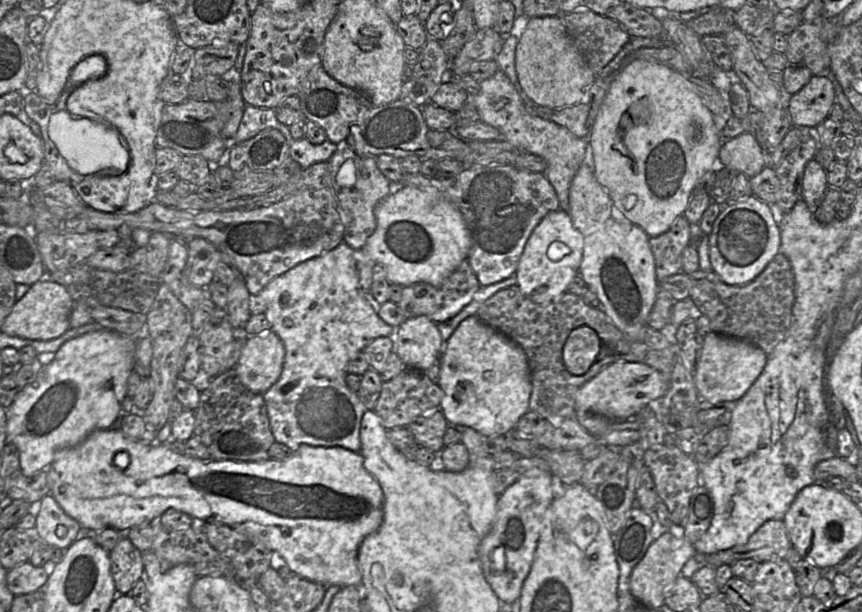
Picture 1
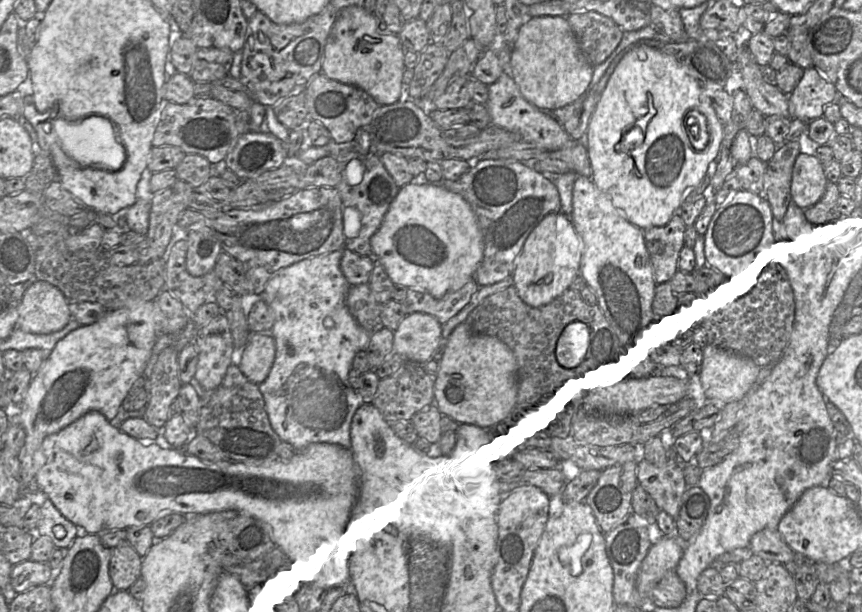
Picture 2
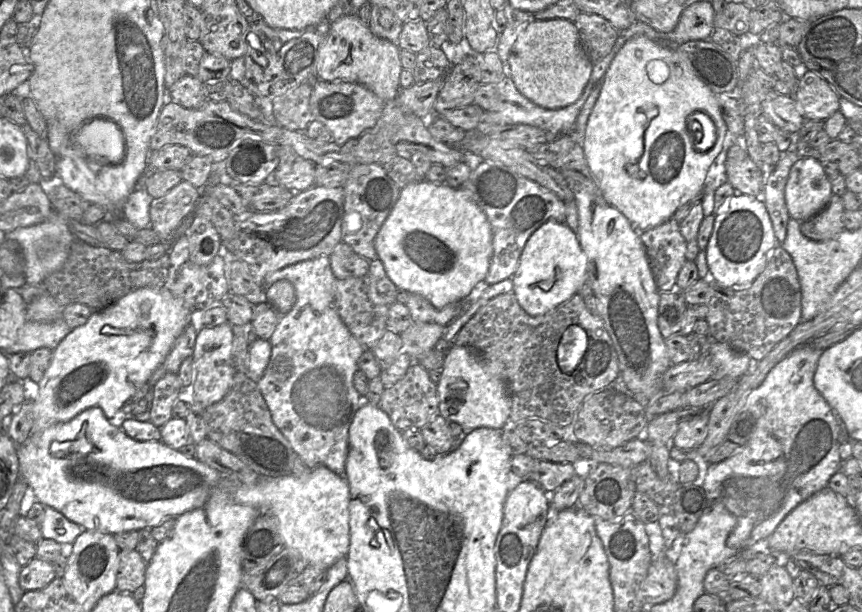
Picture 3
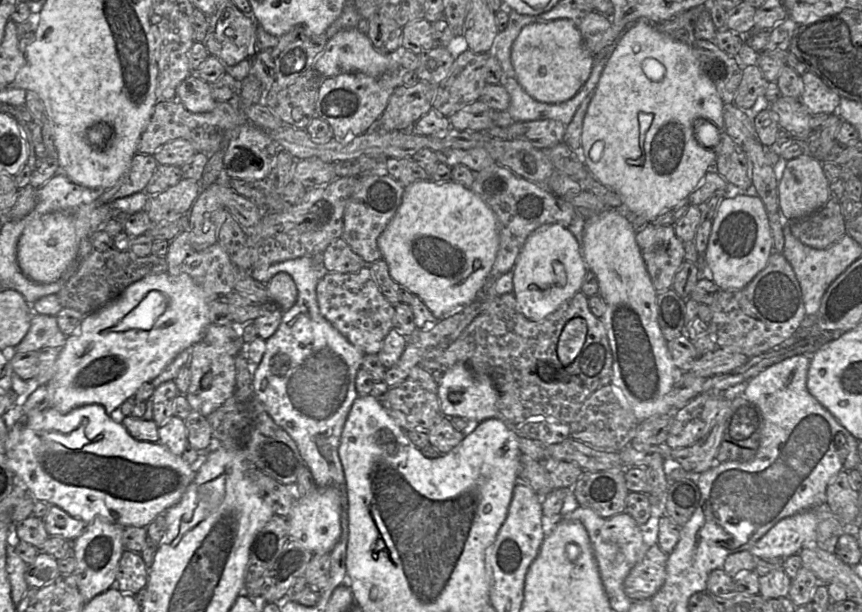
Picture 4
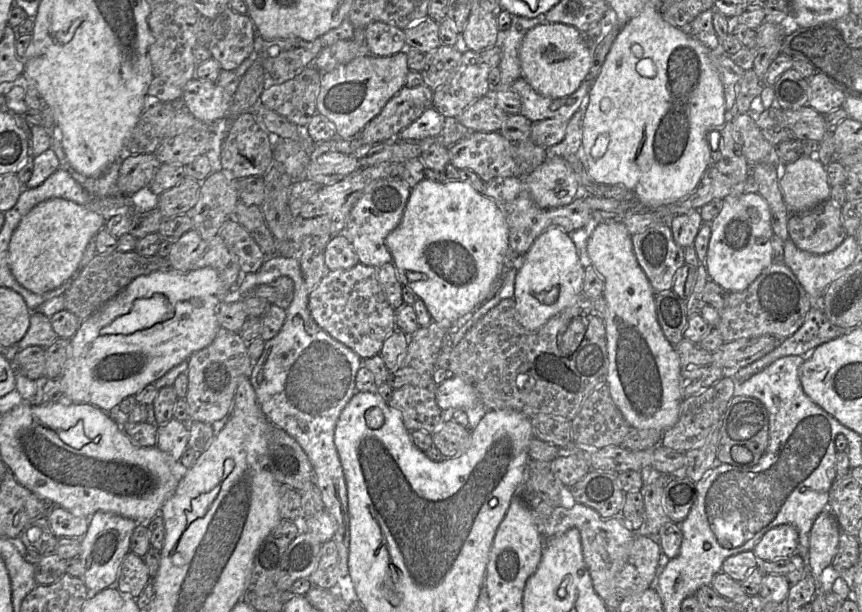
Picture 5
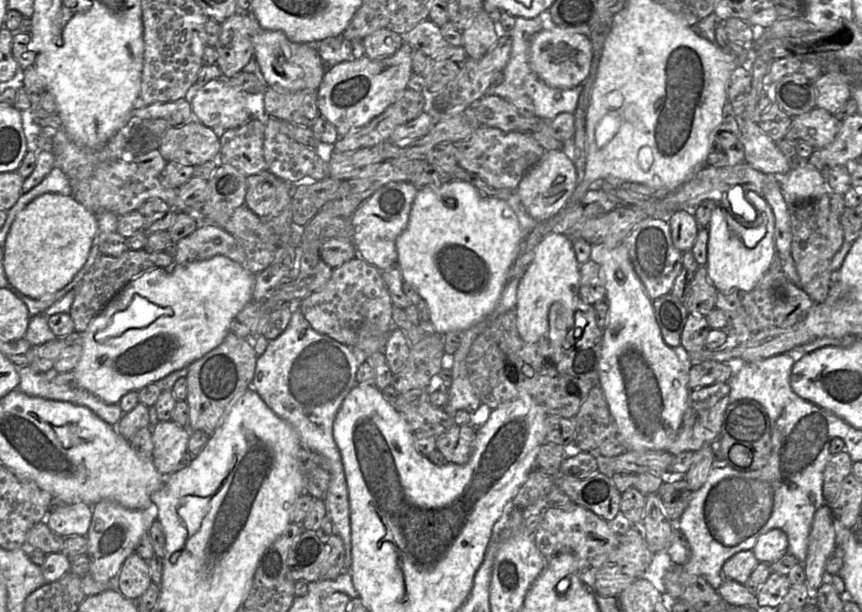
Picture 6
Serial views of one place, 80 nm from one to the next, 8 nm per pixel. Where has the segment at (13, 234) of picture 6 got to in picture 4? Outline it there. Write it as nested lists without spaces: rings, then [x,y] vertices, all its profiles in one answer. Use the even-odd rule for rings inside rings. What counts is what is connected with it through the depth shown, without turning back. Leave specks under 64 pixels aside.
[[[51,212],[34,219],[24,228],[17,245],[17,262],[22,273],[35,282],[51,283],[60,278],[79,249],[74,218],[62,212]]]

